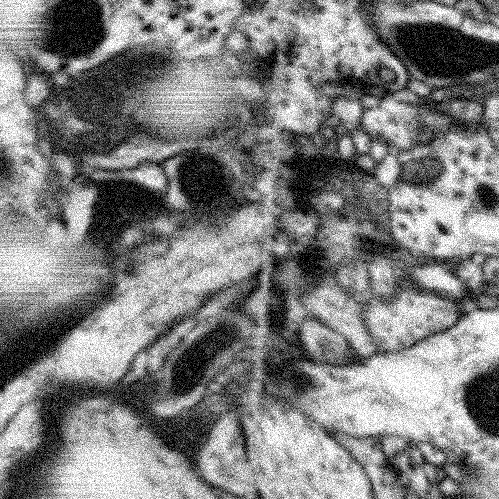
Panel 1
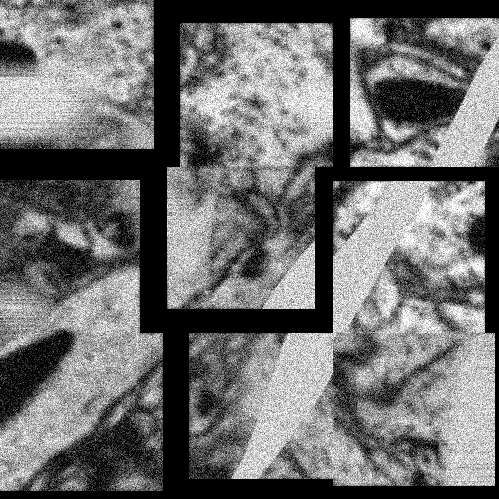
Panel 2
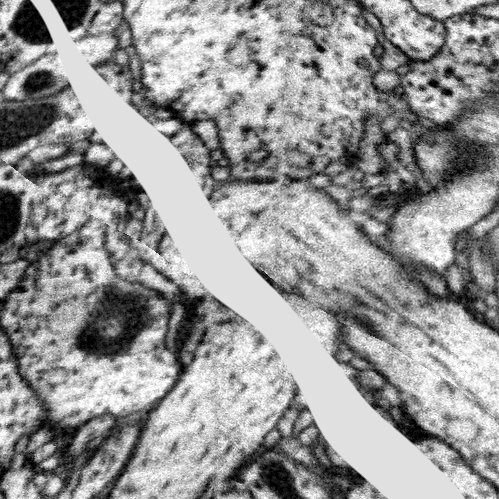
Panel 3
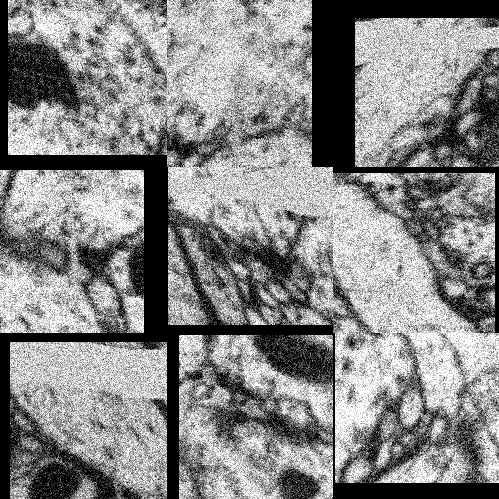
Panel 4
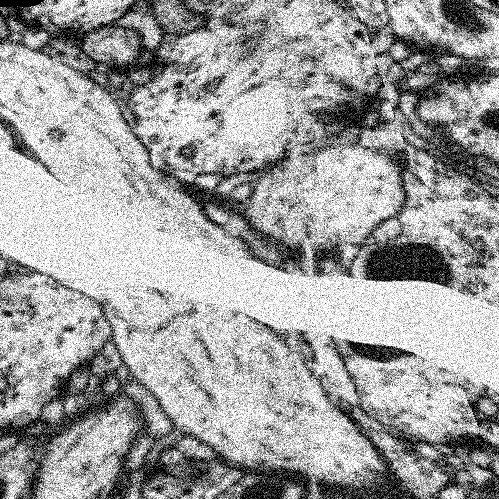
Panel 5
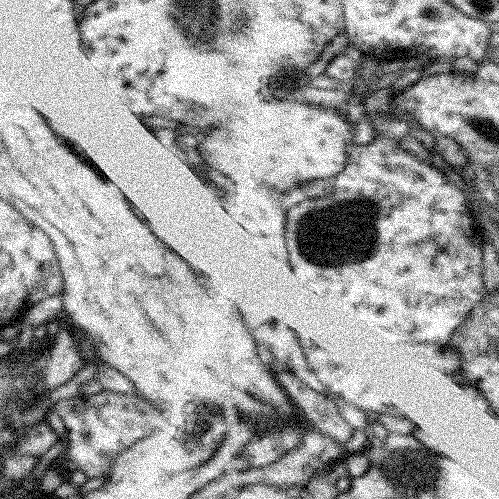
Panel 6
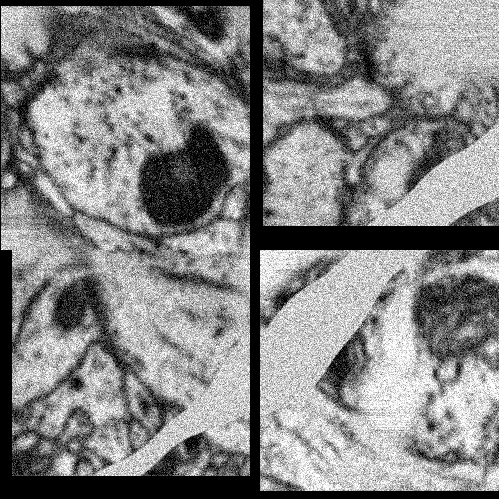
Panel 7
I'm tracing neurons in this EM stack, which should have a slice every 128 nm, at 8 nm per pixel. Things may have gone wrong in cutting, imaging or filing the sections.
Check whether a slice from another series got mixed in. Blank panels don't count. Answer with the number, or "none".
none

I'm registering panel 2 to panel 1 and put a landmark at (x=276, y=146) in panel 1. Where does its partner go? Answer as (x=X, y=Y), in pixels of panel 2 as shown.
(x=216, y=169)

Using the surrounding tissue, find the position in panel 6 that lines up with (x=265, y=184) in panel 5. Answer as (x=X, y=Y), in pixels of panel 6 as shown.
(x=206, y=140)

